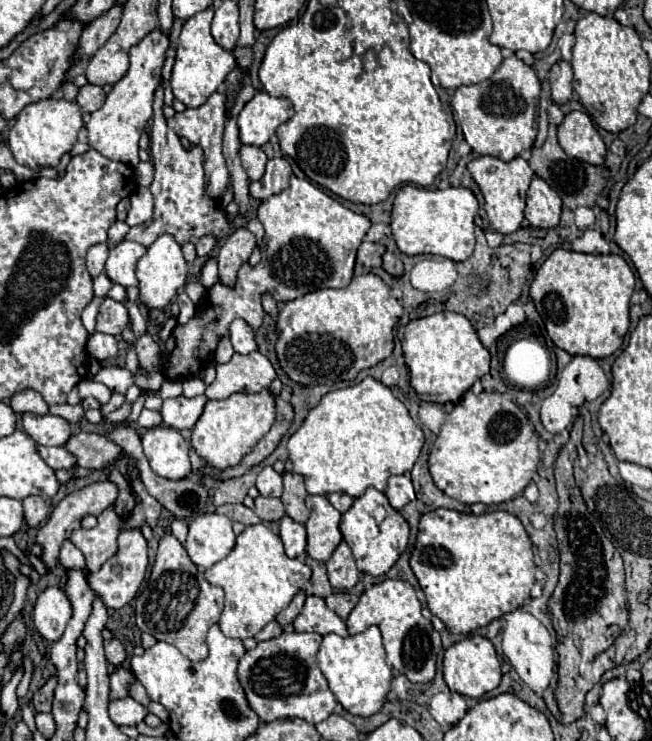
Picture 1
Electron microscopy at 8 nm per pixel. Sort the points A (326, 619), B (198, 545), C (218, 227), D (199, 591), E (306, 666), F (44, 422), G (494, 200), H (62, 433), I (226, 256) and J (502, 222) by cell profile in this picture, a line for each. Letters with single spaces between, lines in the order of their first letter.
A
B
C
D
E
F H
G J
I

